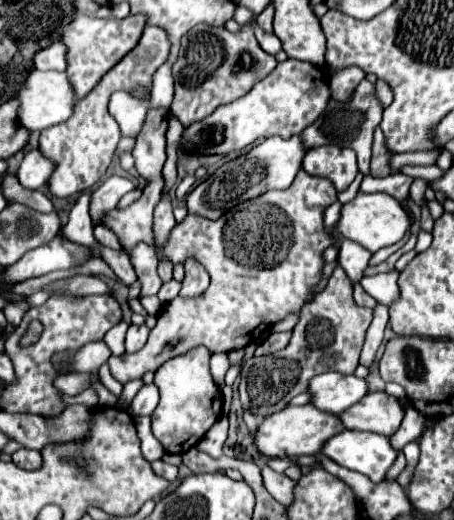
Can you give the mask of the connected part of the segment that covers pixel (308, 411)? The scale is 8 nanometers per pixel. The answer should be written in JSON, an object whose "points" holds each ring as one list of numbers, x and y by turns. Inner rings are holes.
{"points":[[302,405,302,407,284,407,282,411,276,411,260,421,254,437,254,447,258,453,266,457,298,457,298,455,316,455,322,449,322,443,330,439,330,435,336,435,338,431,344,431,340,419,336,415,316,411,316,407]]}

